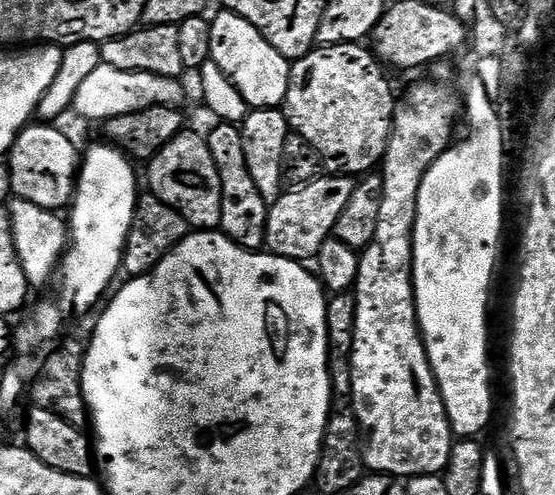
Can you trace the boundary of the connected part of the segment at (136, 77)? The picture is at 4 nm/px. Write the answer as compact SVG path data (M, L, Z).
M101 63L95 69L91 69L91 74L85 78L83 85L79 85L73 98L72 110L78 111L85 119L108 121L115 117L123 117L127 113L151 109L157 103L164 107L181 107L185 99L181 82L180 78L172 79L155 73L111 69L111 65Z

